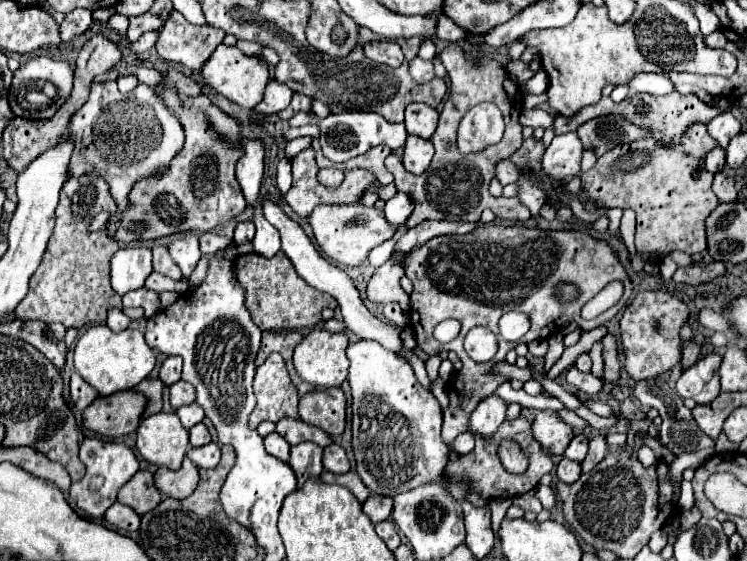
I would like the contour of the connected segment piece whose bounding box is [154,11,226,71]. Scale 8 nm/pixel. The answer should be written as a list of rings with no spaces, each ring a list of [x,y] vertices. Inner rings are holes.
[[[174,11],[160,31],[154,47],[160,57],[200,71],[214,49],[222,43],[224,35],[226,33],[216,27],[196,27],[188,23],[182,13]]]

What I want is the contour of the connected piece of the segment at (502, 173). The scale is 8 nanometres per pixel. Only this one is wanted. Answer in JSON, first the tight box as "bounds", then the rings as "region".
{"bounds":[496,161,518,185],"region":[[[502,161],[496,169],[496,177],[502,181],[502,185],[514,183],[518,179],[518,169],[514,169],[512,161]]]}

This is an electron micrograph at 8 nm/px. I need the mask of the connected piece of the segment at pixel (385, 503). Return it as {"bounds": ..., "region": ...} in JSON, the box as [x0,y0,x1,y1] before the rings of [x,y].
{"bounds":[362,495,392,525],"region":[[[370,495],[366,499],[366,503],[362,505],[364,513],[370,517],[370,521],[376,525],[384,519],[390,517],[390,511],[392,511],[392,499],[390,497],[384,497],[384,495]]]}

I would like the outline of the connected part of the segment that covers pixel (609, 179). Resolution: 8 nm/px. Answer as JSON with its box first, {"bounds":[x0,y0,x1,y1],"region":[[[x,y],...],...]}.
{"bounds":[578,137,718,257],"region":[[[646,137],[640,141],[624,143],[604,153],[598,163],[582,173],[582,189],[578,199],[594,203],[598,209],[632,209],[636,213],[636,249],[638,253],[652,253],[666,257],[672,251],[684,251],[688,255],[702,253],[706,249],[704,221],[712,209],[718,207],[718,197],[712,191],[712,173],[704,169],[702,159],[694,159],[670,145],[662,145],[662,137]]]}

